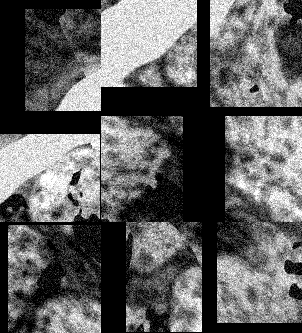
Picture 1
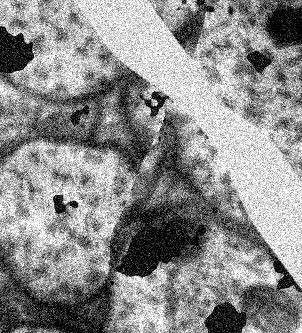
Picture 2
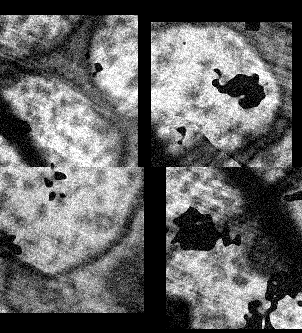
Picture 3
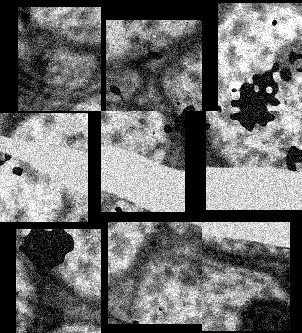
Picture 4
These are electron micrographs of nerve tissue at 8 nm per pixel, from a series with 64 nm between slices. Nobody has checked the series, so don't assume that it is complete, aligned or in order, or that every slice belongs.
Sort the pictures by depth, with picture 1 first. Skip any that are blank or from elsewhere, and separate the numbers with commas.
1, 3, 2, 4

